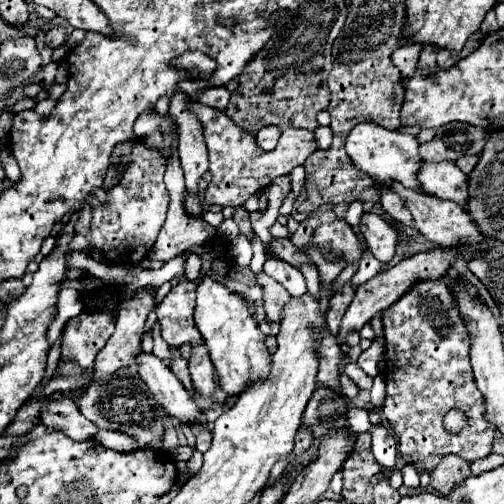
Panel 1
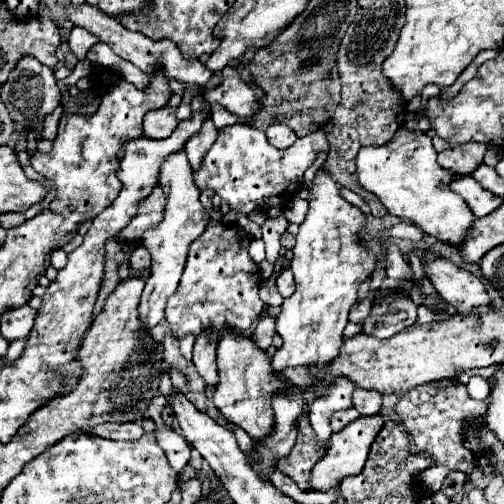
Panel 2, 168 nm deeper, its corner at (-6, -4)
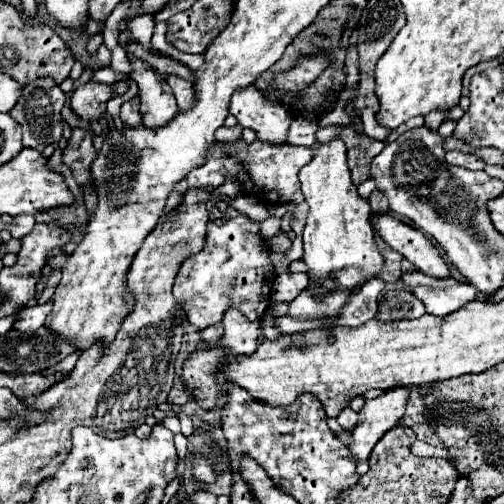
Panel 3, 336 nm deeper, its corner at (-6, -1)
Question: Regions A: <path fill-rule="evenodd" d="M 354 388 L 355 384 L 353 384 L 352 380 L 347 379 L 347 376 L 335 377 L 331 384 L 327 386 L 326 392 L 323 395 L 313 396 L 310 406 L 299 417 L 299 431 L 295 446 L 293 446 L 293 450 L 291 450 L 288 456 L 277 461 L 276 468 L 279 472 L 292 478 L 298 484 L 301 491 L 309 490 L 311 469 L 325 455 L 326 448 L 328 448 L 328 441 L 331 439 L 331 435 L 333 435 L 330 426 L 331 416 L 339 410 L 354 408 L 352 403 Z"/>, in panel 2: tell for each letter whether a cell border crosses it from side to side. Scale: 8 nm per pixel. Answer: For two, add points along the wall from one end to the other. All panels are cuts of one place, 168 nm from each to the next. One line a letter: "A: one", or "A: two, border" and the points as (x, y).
A: two, border (307, 408), (307, 419), (315, 439), (320, 444), (327, 443)

